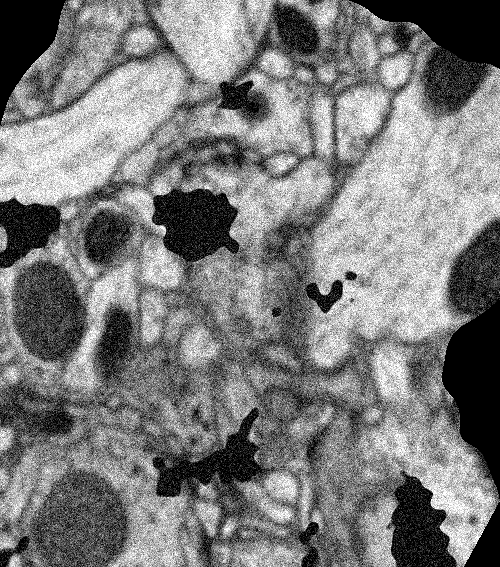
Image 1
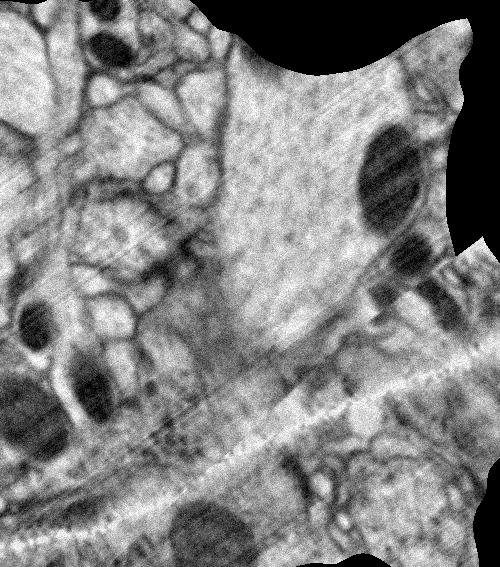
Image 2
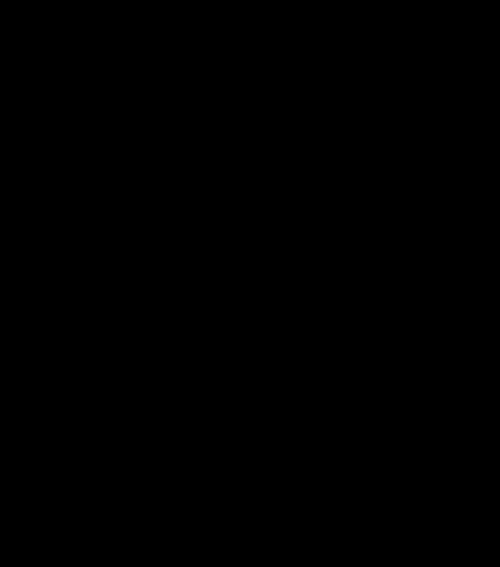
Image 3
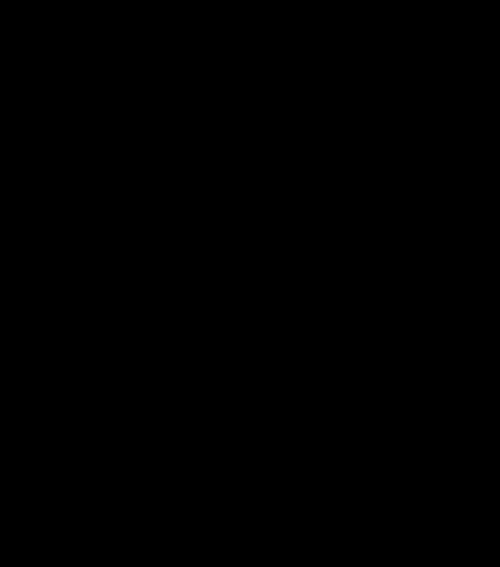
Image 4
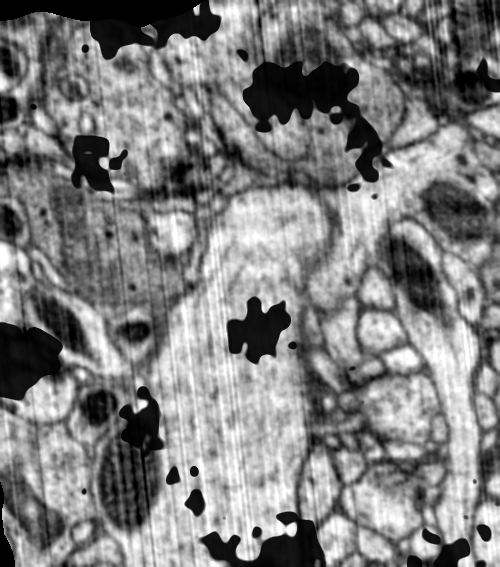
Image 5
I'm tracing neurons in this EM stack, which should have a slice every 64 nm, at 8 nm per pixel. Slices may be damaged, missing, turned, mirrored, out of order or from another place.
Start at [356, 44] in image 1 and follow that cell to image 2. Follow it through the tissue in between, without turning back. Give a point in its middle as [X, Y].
[187, 44]

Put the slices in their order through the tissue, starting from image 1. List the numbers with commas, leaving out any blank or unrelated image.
1, 2, 5

